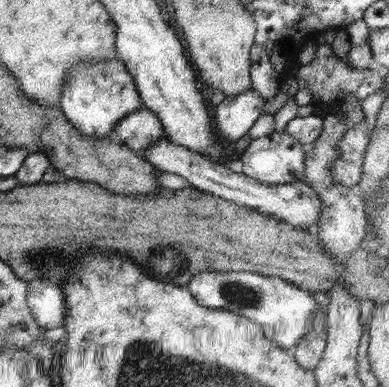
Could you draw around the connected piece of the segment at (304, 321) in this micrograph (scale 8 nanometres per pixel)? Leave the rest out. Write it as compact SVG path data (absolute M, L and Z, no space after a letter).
M247 271L200 272L185 286L200 305L251 319L261 325L269 340L289 351L311 330L311 319L315 313L325 312L325 306L316 303L311 291L296 287L288 280Z

